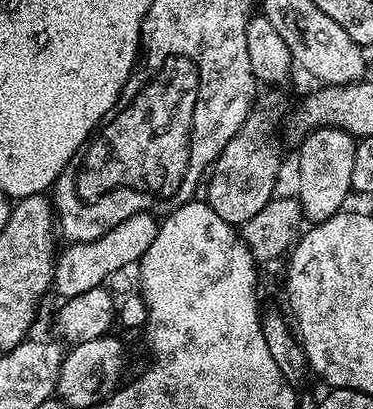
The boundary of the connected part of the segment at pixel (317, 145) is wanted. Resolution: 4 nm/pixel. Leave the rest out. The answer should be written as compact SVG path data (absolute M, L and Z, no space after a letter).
M319 127L298 144L299 192L297 198L308 224L324 223L338 211L344 210L347 194L352 194L353 161L357 146L356 136L336 127Z

